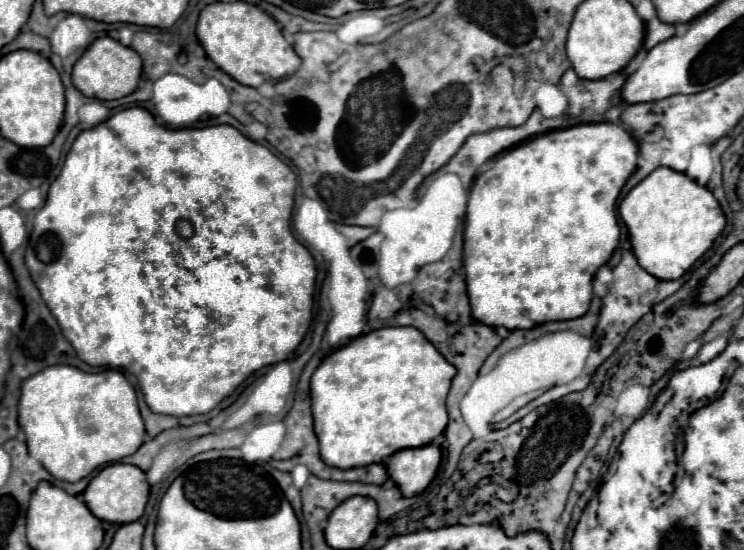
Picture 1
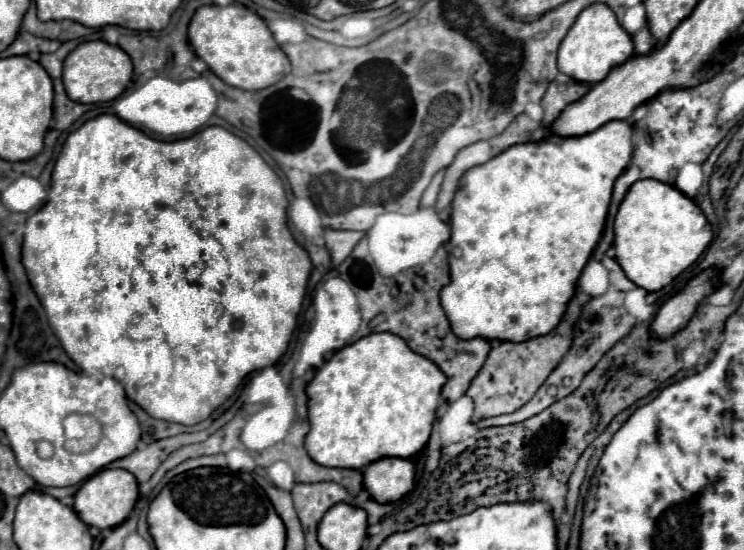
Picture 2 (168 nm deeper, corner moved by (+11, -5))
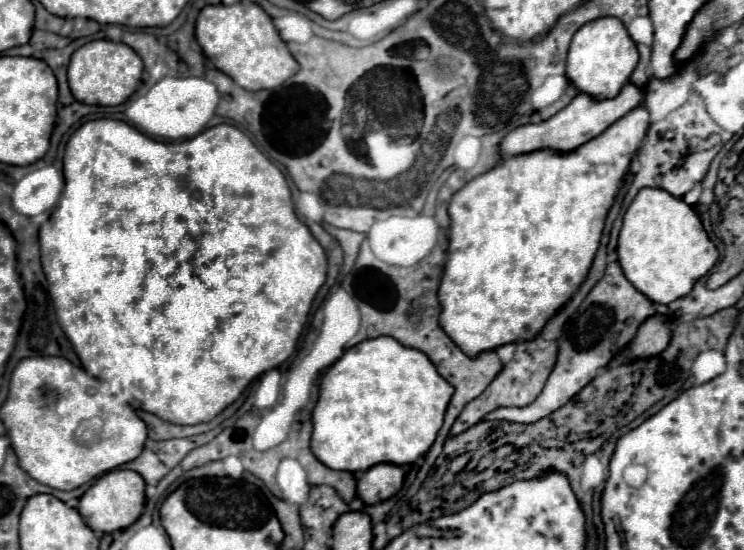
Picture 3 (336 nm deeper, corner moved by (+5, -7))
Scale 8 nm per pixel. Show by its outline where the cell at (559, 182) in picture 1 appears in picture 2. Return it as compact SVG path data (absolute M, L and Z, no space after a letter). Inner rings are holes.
M612 120L598 130L584 134L584 136L574 136L574 138L560 138L560 136L548 136L540 142L524 142L516 144L508 150L504 150L500 156L494 156L492 160L470 168L458 184L458 190L452 200L452 214L450 214L450 242L448 242L448 262L450 262L450 284L440 290L440 304L446 312L446 318L452 326L452 332L460 336L460 340L470 340L470 338L484 338L484 340L512 340L512 342L524 342L536 336L548 334L556 324L560 322L562 314L566 312L566 304L574 296L576 280L588 262L594 246L598 244L606 220L606 212L610 206L612 198L612 186L616 178L624 172L632 158L632 126L626 120Z

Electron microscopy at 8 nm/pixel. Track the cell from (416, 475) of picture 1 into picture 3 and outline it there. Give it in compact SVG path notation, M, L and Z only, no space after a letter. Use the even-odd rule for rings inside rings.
M378 464L358 478L358 496L364 504L378 504L402 490L404 470L396 464Z

